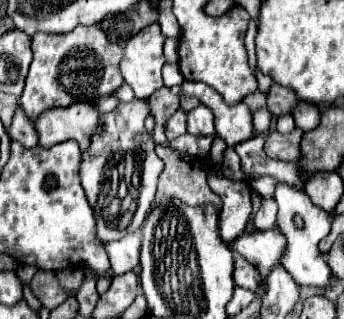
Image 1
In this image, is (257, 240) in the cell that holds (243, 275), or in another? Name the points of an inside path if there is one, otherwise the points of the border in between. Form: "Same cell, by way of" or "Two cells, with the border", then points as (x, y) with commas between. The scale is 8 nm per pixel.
Two cells, with the border (235, 254), (240, 254), (248, 263), (251, 263), (258, 270), (262, 279)

